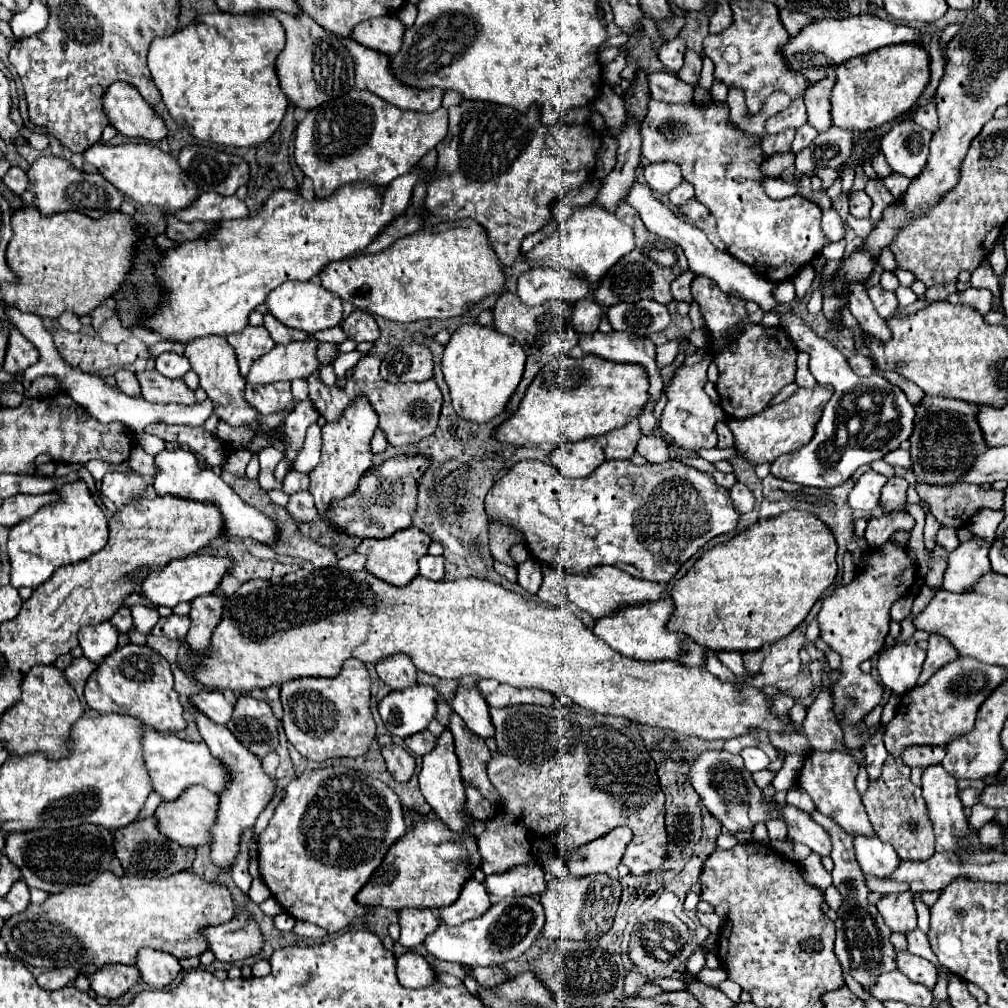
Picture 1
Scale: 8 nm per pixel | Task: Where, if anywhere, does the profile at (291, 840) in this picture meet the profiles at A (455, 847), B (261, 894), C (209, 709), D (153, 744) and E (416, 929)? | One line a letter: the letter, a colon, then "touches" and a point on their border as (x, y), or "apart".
A: touches (373, 873)
B: touches (266, 885)
C: apart
D: apart
E: apart

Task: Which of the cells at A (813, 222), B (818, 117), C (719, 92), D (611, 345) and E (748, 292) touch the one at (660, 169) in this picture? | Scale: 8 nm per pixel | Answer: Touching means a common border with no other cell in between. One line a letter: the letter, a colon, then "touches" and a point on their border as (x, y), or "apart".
A: touches (672, 163)
B: apart
C: apart
D: apart
E: touches (651, 189)

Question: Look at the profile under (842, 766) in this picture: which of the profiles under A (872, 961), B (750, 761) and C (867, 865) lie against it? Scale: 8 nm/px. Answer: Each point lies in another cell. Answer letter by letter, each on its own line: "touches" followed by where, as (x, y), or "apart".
A: touches (835, 822)
B: apart
C: touches (864, 836)

